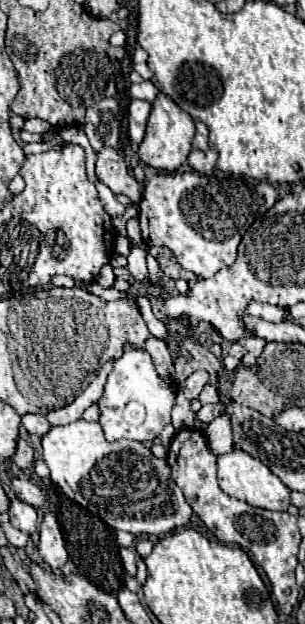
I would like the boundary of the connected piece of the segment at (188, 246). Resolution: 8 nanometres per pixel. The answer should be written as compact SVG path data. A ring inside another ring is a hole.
M194 171L156 173L146 181L138 219L146 245L166 245L182 269L208 279L236 261L242 235L274 203L276 189L266 181L218 179Z

